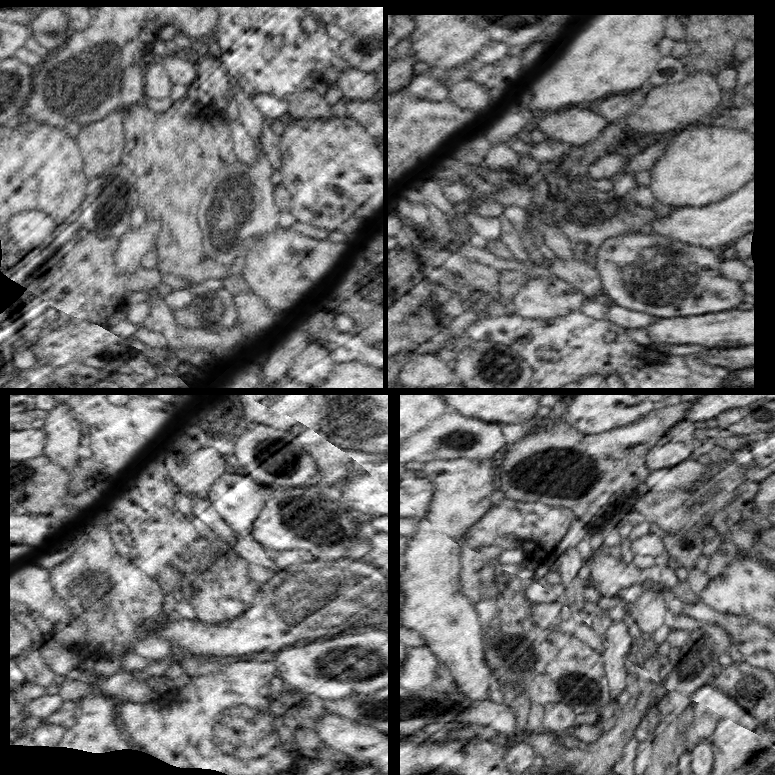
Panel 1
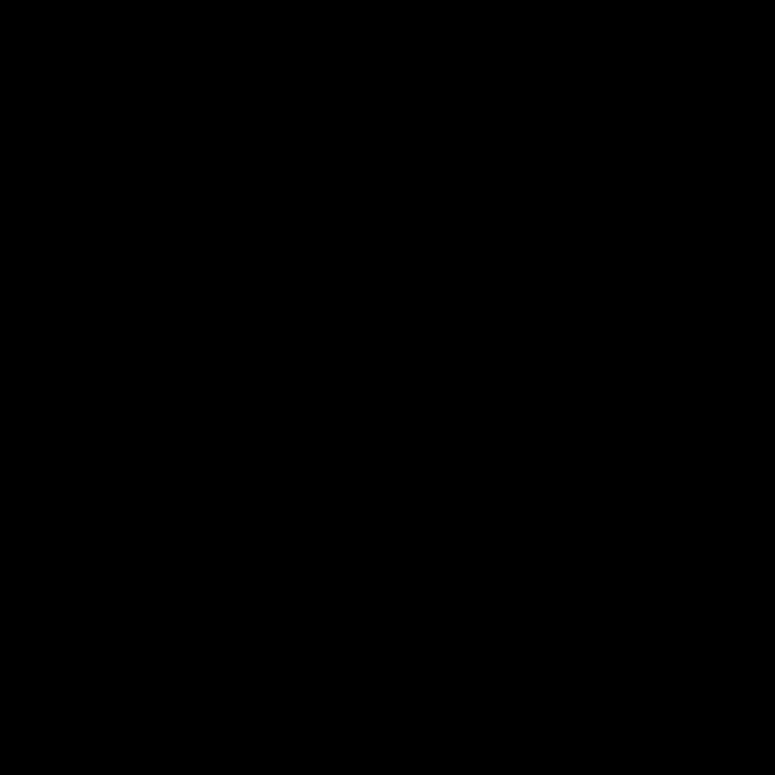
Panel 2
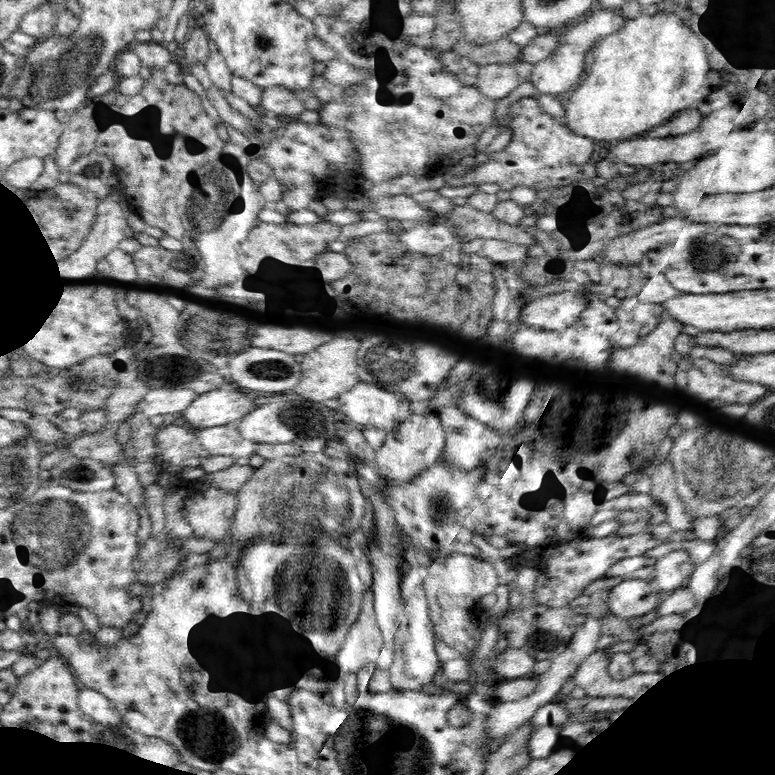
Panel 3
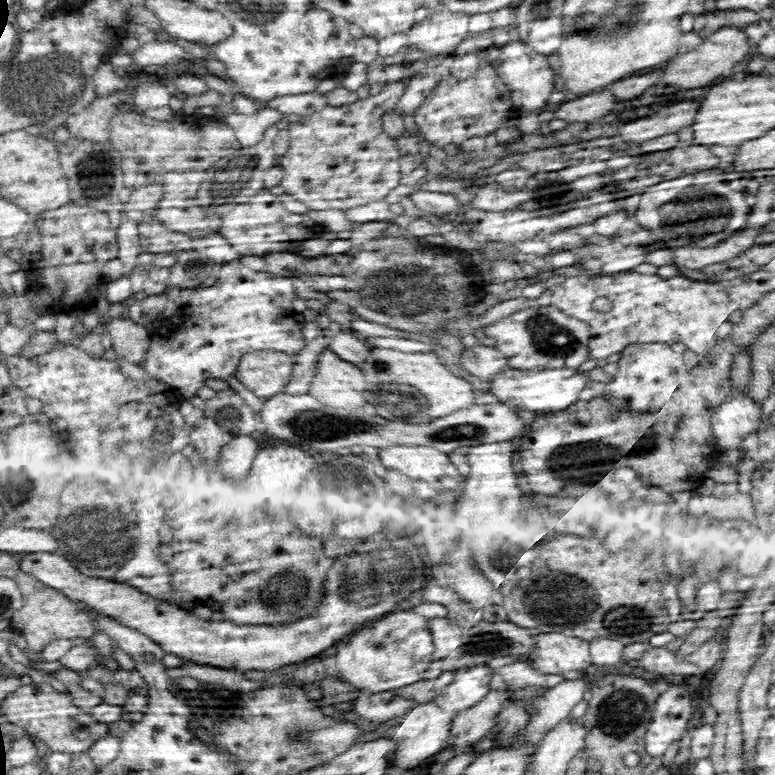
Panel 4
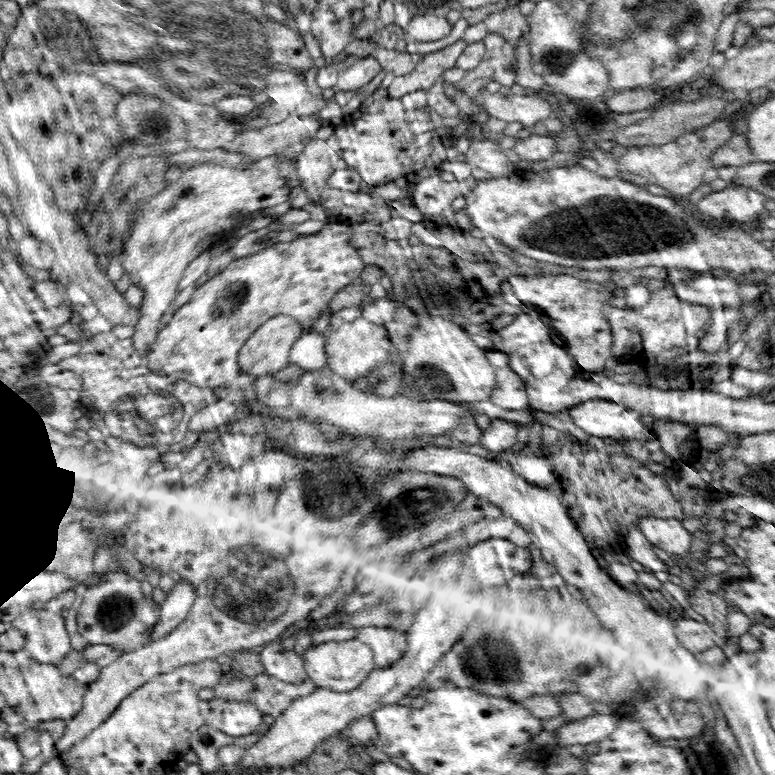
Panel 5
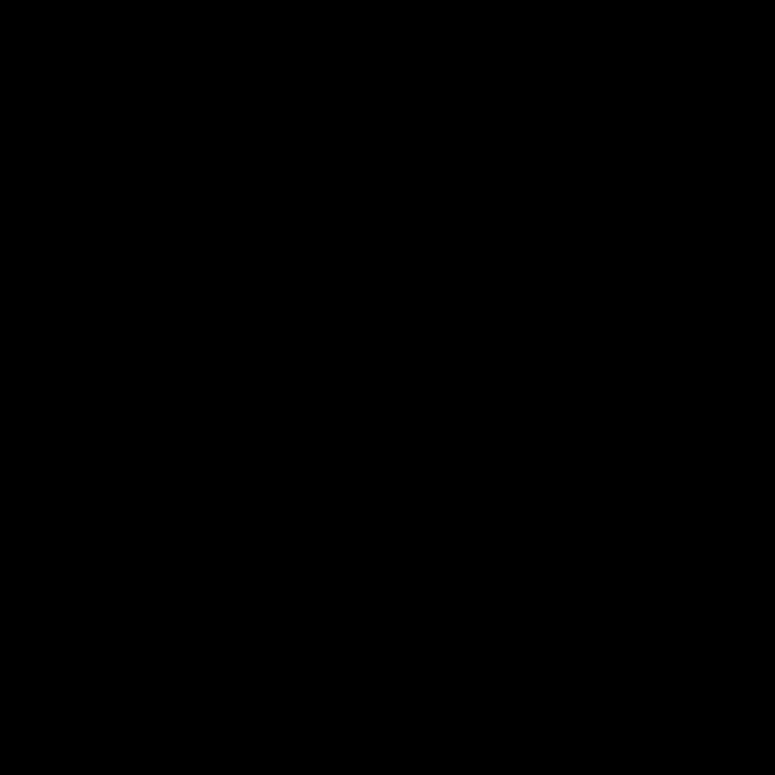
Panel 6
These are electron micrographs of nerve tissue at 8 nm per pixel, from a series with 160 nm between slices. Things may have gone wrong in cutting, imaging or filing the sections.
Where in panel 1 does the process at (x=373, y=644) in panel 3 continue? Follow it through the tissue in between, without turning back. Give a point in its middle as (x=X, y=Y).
(x=422, y=670)

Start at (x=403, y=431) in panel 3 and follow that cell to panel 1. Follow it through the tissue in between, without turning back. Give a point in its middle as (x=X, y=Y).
(x=438, y=611)

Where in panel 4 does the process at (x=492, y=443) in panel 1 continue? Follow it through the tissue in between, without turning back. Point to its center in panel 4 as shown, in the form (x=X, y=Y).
(x=308, y=423)

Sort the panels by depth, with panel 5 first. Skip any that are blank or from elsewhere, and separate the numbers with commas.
5, 4, 1, 3

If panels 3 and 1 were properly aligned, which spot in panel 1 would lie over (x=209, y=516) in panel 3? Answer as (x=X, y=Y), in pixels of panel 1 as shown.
(x=229, y=610)

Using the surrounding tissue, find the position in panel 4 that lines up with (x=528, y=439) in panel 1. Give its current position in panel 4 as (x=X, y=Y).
(x=563, y=424)

